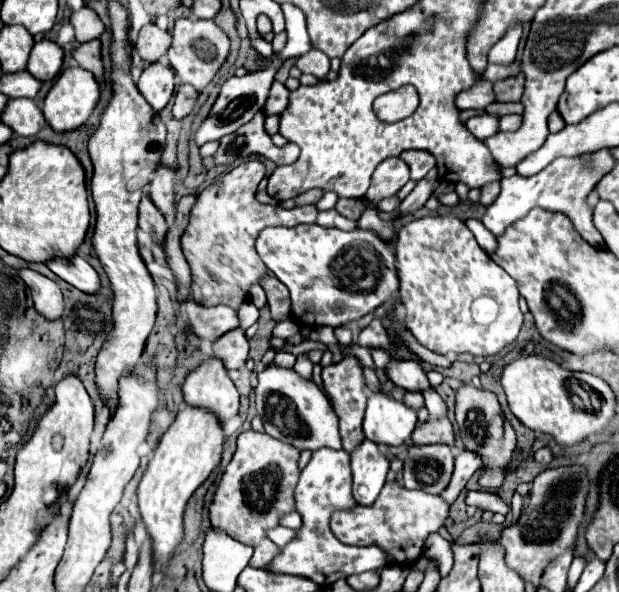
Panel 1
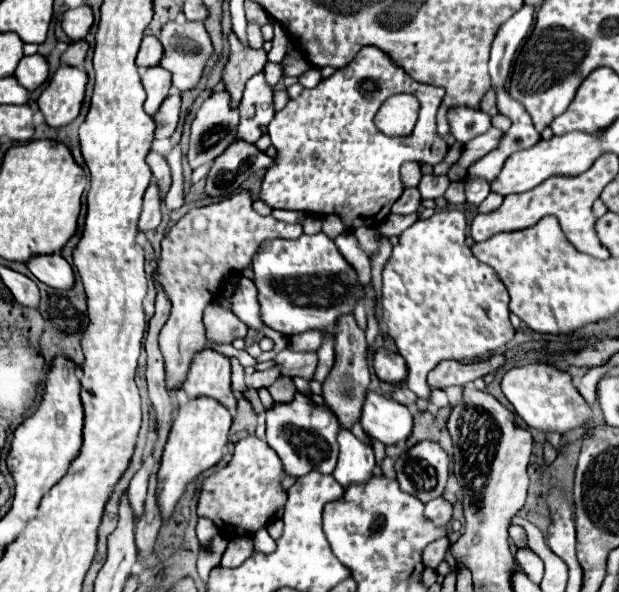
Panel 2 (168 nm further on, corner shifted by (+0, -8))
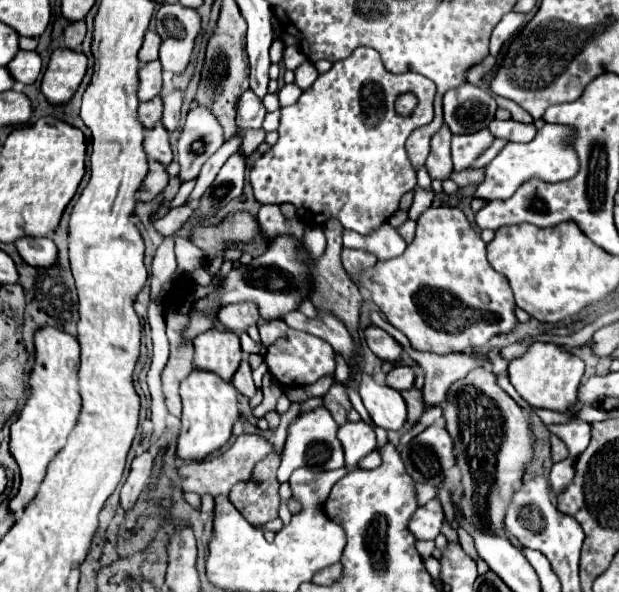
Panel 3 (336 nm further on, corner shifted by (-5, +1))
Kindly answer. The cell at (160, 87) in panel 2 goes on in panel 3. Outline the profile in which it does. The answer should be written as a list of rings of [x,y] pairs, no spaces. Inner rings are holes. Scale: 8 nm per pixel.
[[[150,61],[146,65],[142,65],[142,69],[138,71],[138,99],[140,101],[148,101],[152,97],[156,97],[162,89],[162,65],[158,61]]]

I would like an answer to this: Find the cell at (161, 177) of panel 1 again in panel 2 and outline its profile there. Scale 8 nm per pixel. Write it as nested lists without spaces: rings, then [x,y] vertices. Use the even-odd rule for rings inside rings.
[[[149,152],[147,156],[147,164],[151,166],[151,172],[153,172],[153,178],[155,178],[155,184],[159,186],[160,196],[165,196],[168,193],[171,183],[172,176],[169,172],[169,164],[165,162],[165,158],[161,158],[157,152]]]

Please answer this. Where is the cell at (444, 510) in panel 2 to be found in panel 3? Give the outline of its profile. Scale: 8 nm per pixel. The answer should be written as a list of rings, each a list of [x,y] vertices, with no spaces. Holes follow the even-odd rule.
[[[432,499],[424,507],[416,509],[412,519],[408,521],[408,529],[412,531],[412,535],[416,535],[418,541],[436,539],[442,527],[442,519],[444,519],[442,505],[438,503],[438,499]]]

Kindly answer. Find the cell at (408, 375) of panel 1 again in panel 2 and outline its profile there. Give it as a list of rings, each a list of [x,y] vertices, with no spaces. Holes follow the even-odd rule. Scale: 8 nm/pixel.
[[[379,348],[375,352],[375,374],[379,376],[379,380],[387,382],[387,384],[393,384],[393,386],[401,386],[405,384],[407,380],[407,364],[405,360],[395,354],[395,352],[389,352],[385,348]]]

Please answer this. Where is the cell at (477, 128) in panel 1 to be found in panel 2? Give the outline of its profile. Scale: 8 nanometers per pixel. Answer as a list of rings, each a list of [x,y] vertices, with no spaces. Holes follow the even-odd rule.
[[[461,106],[461,108],[453,108],[449,114],[451,114],[449,116],[451,134],[459,142],[473,140],[475,136],[479,136],[491,128],[491,118],[481,110],[471,110],[471,108]]]

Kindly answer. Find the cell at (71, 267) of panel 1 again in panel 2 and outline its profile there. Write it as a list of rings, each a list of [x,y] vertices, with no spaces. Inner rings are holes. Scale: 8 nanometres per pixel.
[[[61,254],[37,256],[27,262],[27,268],[33,272],[37,280],[51,288],[73,288],[75,286],[75,270]]]

